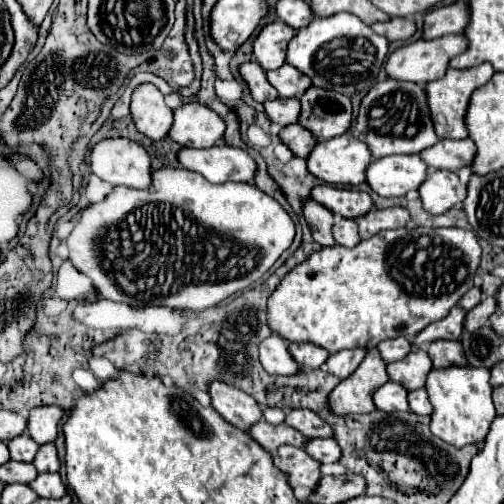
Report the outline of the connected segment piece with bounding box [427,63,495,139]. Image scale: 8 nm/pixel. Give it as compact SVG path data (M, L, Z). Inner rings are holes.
M481 63L471 69L447 69L443 79L431 81L427 85L427 97L429 97L429 109L433 117L433 125L439 137L449 137L449 139L465 139L467 137L467 125L465 125L465 113L469 107L471 93L485 85L493 77L495 69L491 63Z

